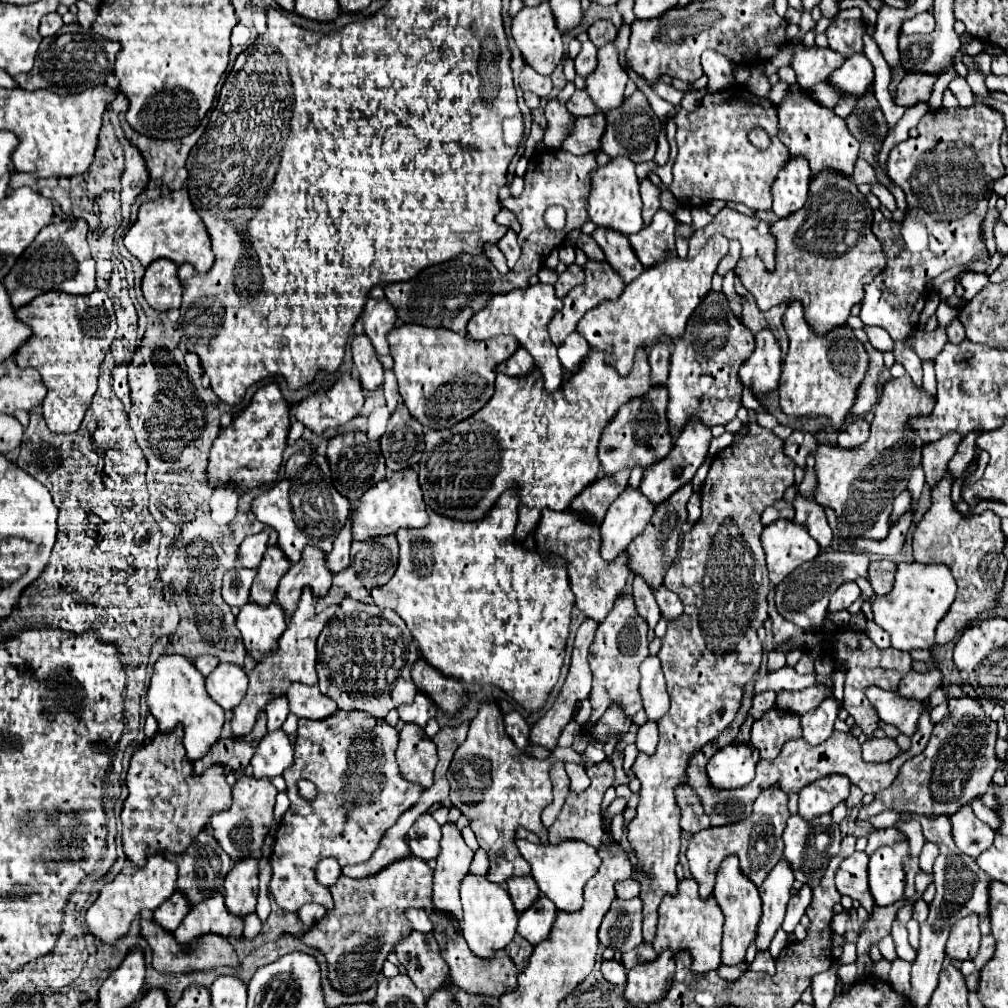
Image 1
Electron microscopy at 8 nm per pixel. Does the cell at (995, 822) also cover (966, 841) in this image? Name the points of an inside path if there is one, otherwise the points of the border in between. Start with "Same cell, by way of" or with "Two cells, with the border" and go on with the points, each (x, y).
Two cells, with the border (969, 804), (974, 815), (996, 832)

